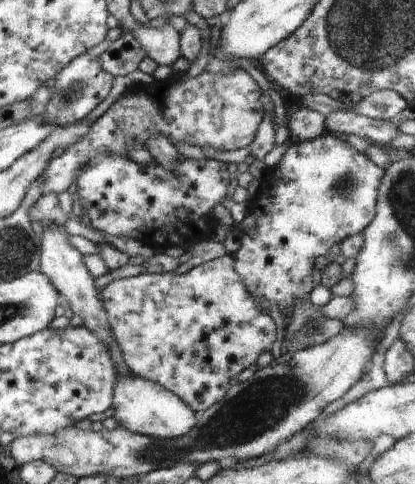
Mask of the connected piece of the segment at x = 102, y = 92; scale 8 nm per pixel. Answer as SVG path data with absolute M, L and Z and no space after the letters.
M87 53L77 56L55 76L54 88L46 104L46 120L57 127L72 125L84 120L98 104L106 99L114 78L100 66L98 57L89 56Z

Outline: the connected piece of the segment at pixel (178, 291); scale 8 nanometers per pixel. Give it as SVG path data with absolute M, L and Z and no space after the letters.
M226 253L193 267L186 274L143 273L112 280L102 289L104 299L101 302L108 314L110 330L122 350L129 372L164 386L197 414L222 400L231 381L256 363L258 356L270 352L276 341L274 320L255 304L234 263L235 258Z

